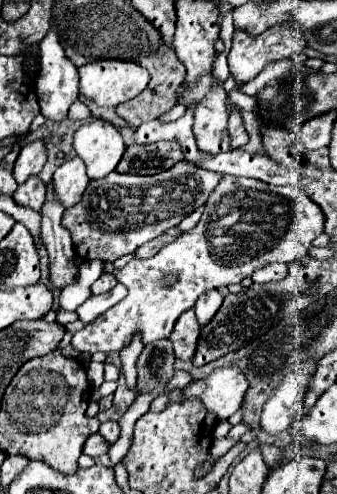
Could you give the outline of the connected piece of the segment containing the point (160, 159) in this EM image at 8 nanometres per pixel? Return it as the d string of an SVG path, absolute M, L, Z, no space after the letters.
M158 142L146 146L128 146L116 172L120 174L156 174L180 162L182 150L176 142Z

